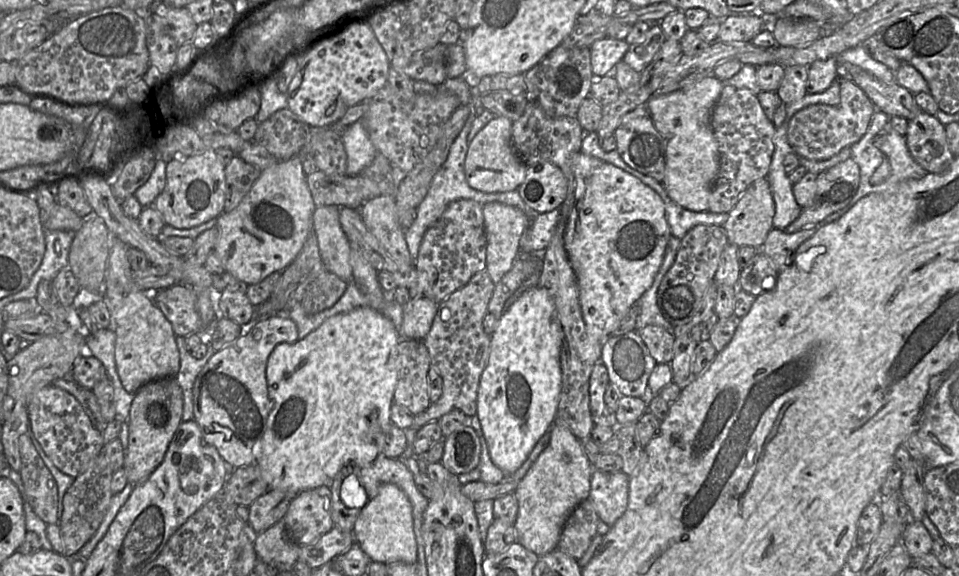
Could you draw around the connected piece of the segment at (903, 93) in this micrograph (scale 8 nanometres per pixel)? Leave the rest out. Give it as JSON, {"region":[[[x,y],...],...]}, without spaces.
{"region":[[[838,61],[838,77],[849,78],[867,95],[876,107],[889,117],[913,119],[920,111],[913,93],[897,83],[885,83],[868,71],[850,63]]]}

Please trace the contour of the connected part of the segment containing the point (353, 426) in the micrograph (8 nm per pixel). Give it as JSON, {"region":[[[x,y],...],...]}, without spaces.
{"region":[[[358,307],[348,313],[337,314],[328,318],[304,339],[295,343],[280,343],[273,349],[266,367],[268,395],[272,402],[272,408],[267,418],[263,437],[253,447],[253,454],[256,459],[254,464],[259,467],[262,478],[270,490],[281,489],[300,493],[322,485],[331,488],[332,481],[344,466],[346,468],[362,468],[373,465],[378,455],[382,454],[386,434],[391,423],[391,406],[398,381],[397,346],[399,341],[400,335],[390,319],[370,307]]]}

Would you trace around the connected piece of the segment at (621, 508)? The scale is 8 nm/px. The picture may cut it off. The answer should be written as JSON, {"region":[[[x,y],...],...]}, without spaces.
{"region":[[[593,469],[588,499],[599,518],[610,527],[624,515],[628,507],[629,479],[623,471],[608,473]]]}

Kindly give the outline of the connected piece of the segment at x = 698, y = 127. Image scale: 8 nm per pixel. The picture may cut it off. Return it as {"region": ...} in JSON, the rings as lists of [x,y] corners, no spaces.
{"region":[[[709,74],[690,86],[665,95],[653,95],[646,103],[656,129],[665,138],[666,158],[662,185],[681,207],[705,212],[720,165],[720,154],[711,126],[712,110],[724,82]]]}

